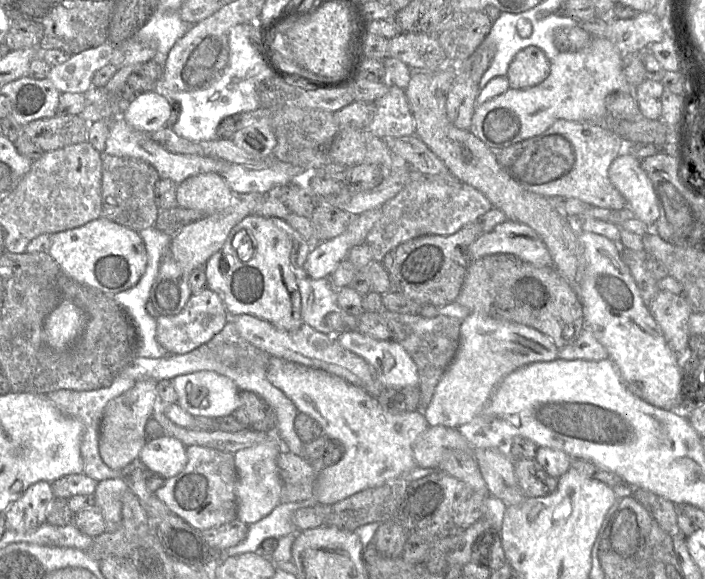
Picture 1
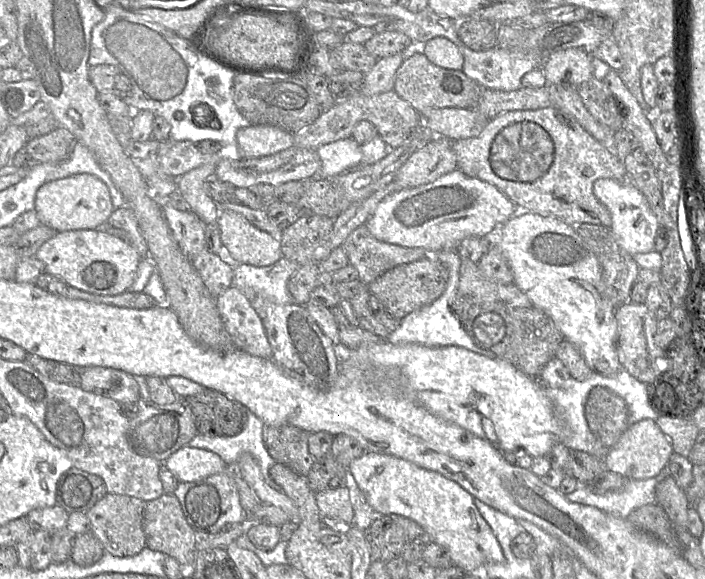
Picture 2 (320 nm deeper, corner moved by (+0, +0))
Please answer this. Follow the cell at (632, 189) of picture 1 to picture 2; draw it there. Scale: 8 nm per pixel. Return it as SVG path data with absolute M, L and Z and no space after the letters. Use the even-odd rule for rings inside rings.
M600 178L594 182L593 192L609 210L612 218L610 229L615 240L624 251L633 256L654 250L659 222L648 200L636 186L610 178Z

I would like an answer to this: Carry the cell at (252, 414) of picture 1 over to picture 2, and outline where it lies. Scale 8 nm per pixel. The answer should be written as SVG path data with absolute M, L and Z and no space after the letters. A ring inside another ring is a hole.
M204 389L181 400L190 406L199 434L235 436L247 423L249 411L221 392Z

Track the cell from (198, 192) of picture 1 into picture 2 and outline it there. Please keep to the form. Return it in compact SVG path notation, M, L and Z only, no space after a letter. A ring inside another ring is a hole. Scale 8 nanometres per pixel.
M221 210L217 225L221 241L238 264L264 267L276 263L283 255L281 242L261 231L242 215L231 210Z

